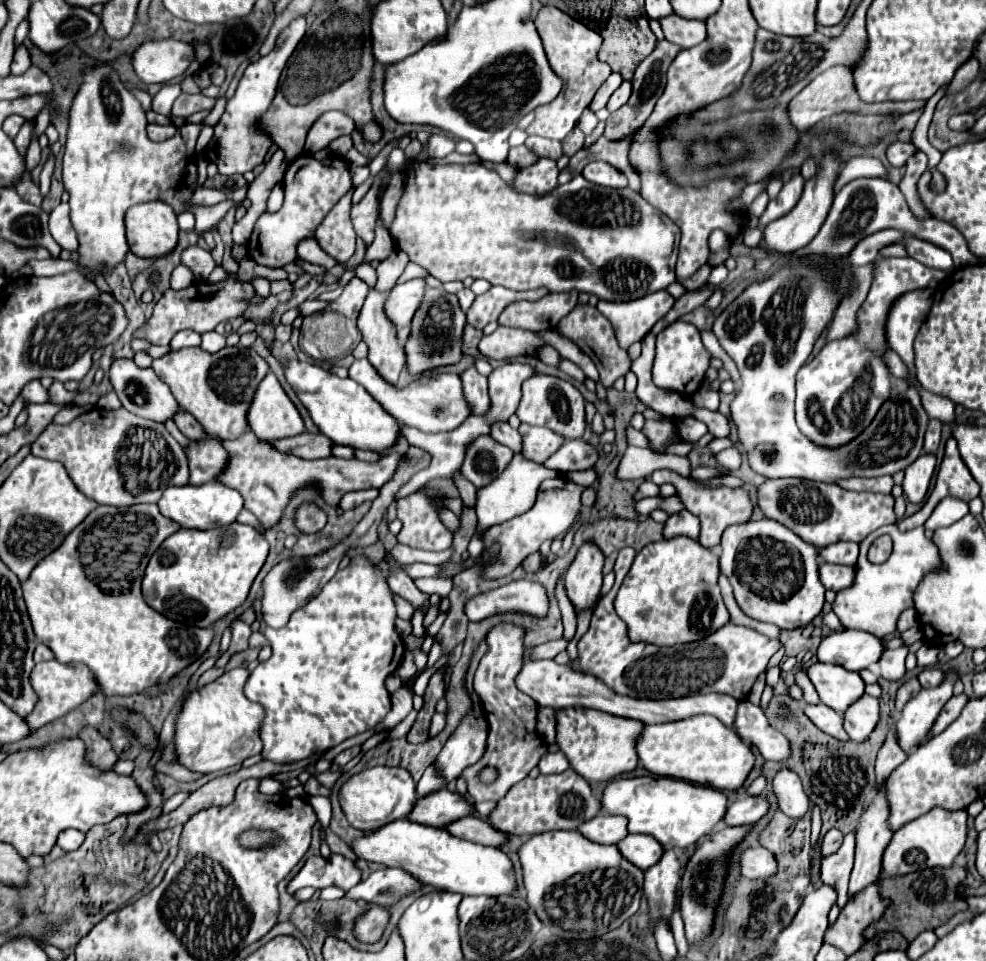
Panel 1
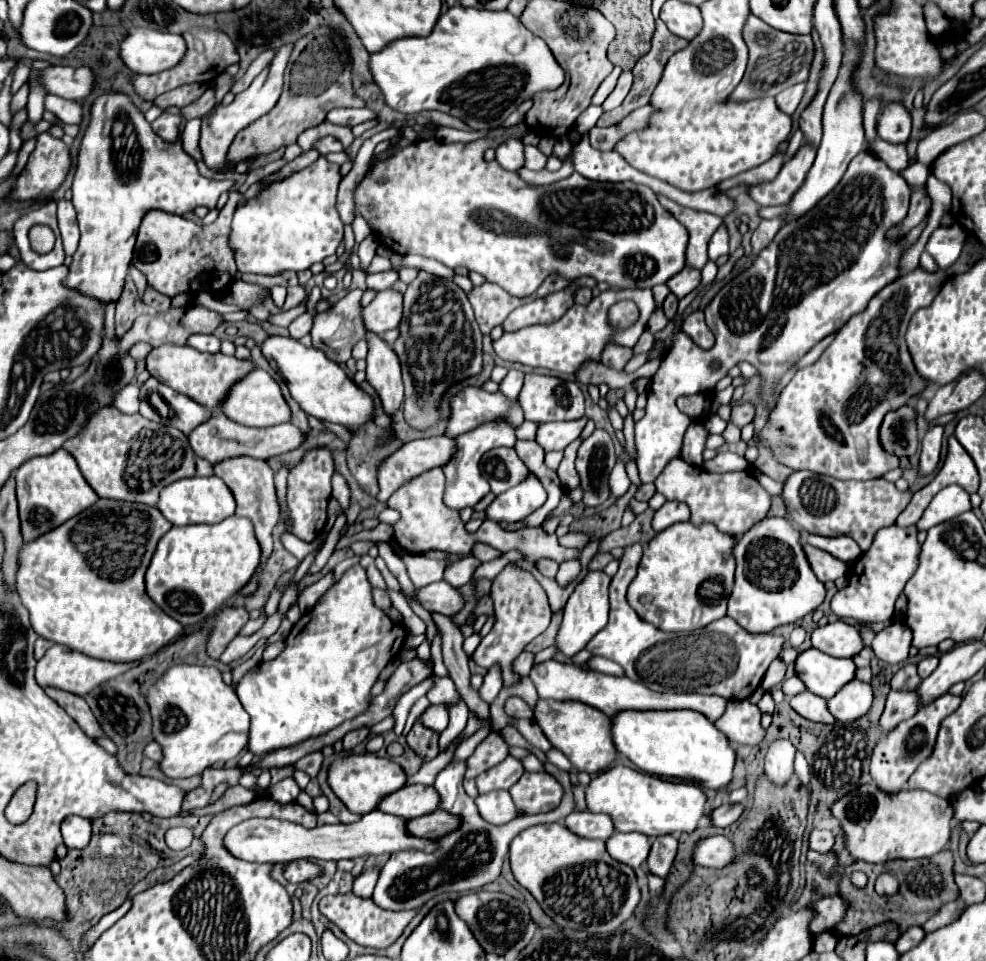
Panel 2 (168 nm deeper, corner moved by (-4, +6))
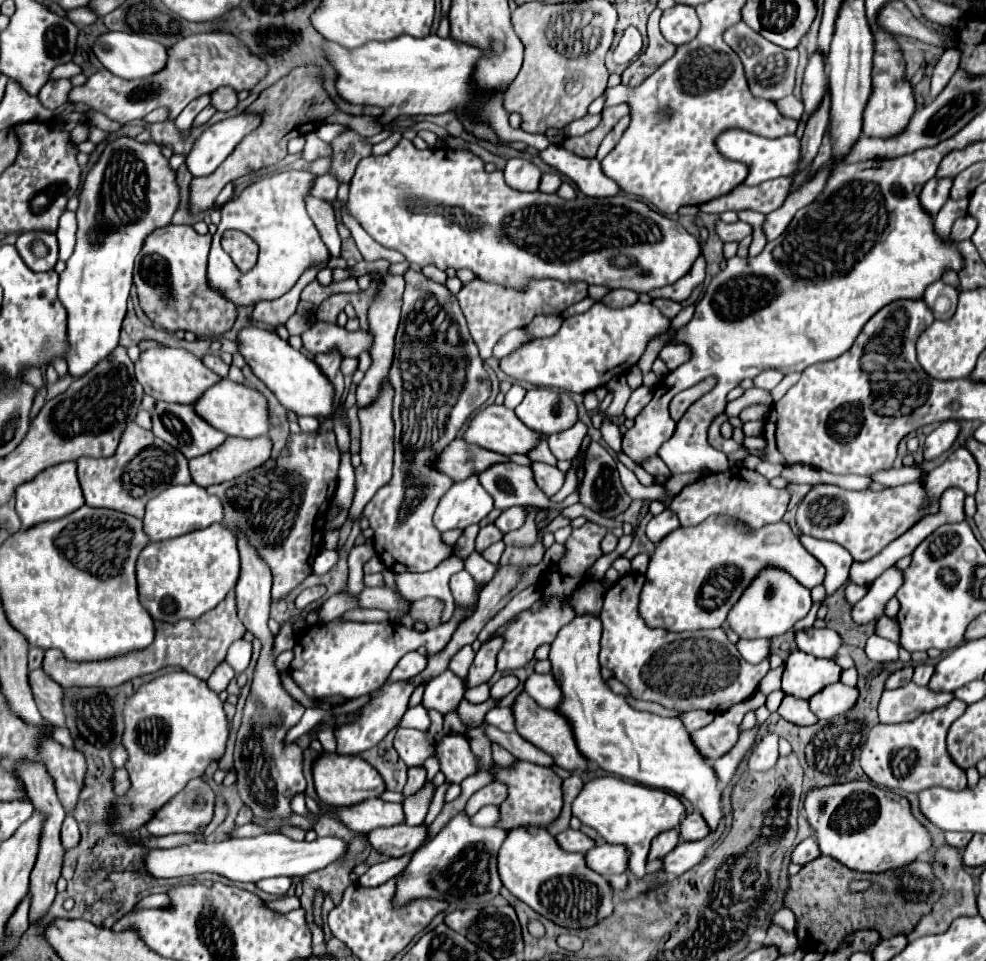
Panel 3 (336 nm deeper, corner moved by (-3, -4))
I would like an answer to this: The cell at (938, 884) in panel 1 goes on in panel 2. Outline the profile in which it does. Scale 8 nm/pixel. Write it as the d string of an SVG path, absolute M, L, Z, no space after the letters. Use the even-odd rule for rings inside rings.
M944 850L932 858L920 858L920 860L892 860L892 862L884 862L884 864L870 864L864 860L856 860L850 868L846 868L842 872L840 894L850 902L844 922L840 926L836 926L836 930L840 930L842 936L860 934L860 932L864 932L876 924L888 922L888 920L896 922L900 932L906 932L912 926L924 926L924 922L930 920L936 914L936 910L940 910L944 904L948 904L960 896L960 890L954 882L954 856L950 850ZM856 870L862 870L868 876L868 884L864 888L856 888L850 882L850 874ZM884 872L890 872L892 876L898 878L898 882L900 882L898 894L894 894L894 896L876 894L874 882Z

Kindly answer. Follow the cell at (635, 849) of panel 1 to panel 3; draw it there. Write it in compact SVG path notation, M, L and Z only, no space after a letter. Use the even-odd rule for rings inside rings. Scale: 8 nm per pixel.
M607 842L587 850L585 860L587 866L601 876L623 874L627 870L627 850L623 846L611 846Z

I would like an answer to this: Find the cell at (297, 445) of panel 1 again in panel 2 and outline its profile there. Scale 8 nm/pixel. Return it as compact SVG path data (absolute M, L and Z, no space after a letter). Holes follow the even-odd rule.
M216 412L212 414L210 420L202 422L198 428L194 428L188 436L192 450L206 458L210 464L216 464L224 458L232 458L232 456L252 456L252 458L274 458L286 452L292 452L296 448L300 448L306 440L306 432L302 432L298 426L294 424L278 424L272 428L248 428L248 426L238 426L236 422L232 422L224 412Z

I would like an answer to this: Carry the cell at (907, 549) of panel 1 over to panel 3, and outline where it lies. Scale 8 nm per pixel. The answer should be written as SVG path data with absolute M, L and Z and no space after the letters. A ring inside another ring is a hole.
M889 568L887 572L883 572L869 586L869 592L865 594L865 598L853 606L853 620L857 624L867 624L883 616L883 608L887 600L895 596L895 592L899 590L899 584L901 584L901 572L897 568Z

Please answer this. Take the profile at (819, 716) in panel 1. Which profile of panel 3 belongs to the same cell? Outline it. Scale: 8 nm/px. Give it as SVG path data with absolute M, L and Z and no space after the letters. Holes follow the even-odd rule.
M785 696L779 710L777 710L785 720L799 724L799 726L811 726L817 722L817 716L809 710L807 700L795 698L795 696Z

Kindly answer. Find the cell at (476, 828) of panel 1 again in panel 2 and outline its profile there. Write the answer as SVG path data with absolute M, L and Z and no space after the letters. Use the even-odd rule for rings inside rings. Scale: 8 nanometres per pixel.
M436 810L432 814L408 820L408 830L412 830L412 834L420 834L420 838L442 838L444 834L458 830L460 824L460 816L446 810Z

